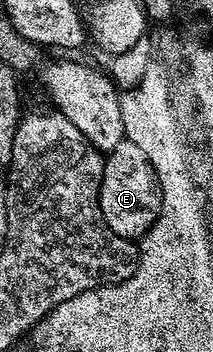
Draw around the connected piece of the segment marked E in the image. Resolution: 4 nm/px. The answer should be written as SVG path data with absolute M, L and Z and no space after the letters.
M121 139L105 158L100 183L100 213L104 223L116 236L137 241L149 231L160 211L160 187L146 154L135 142Z

